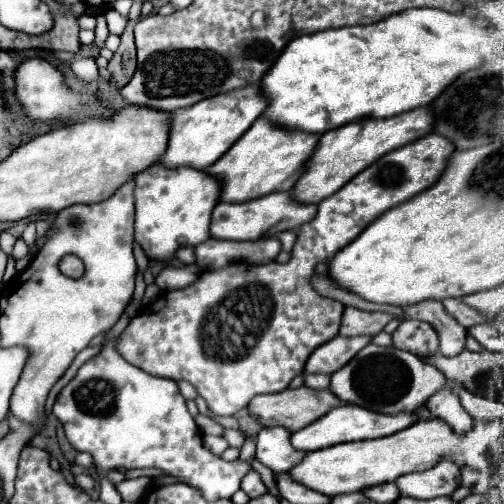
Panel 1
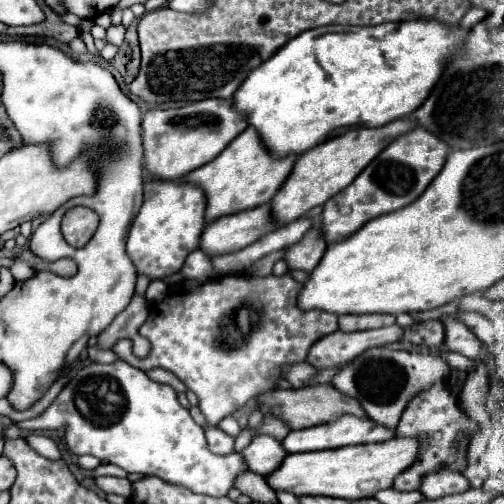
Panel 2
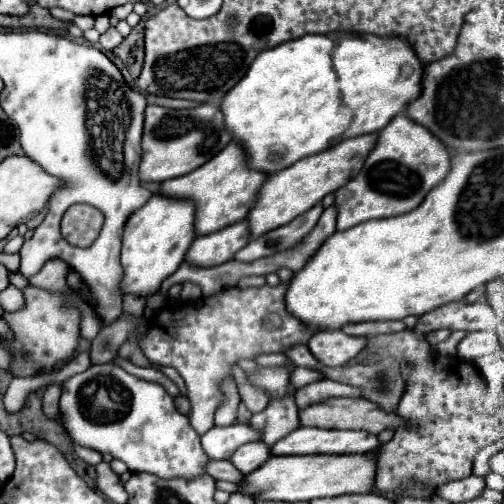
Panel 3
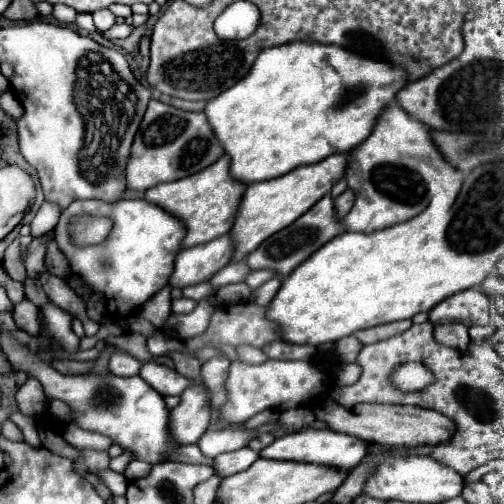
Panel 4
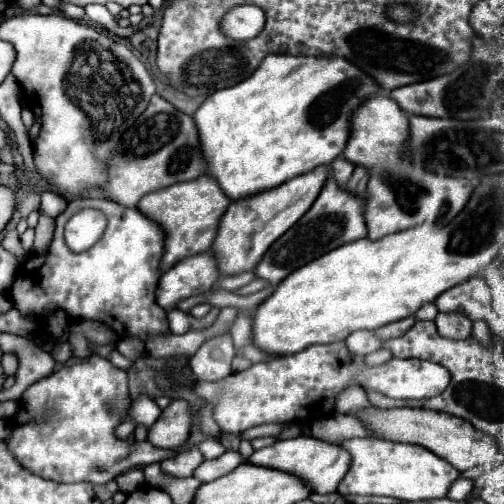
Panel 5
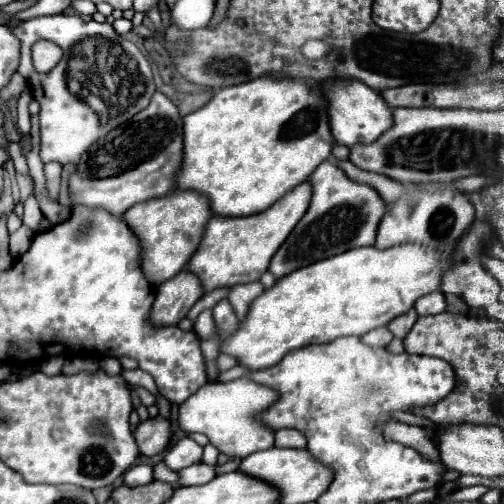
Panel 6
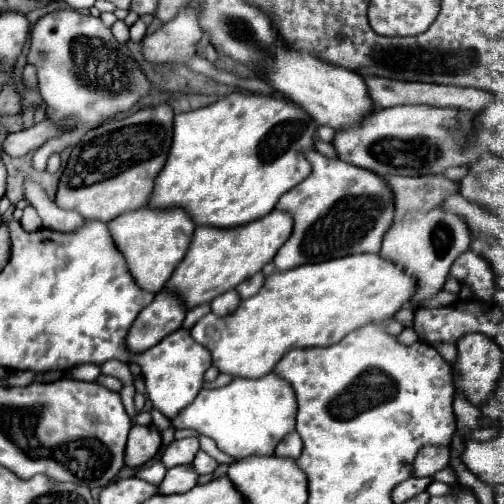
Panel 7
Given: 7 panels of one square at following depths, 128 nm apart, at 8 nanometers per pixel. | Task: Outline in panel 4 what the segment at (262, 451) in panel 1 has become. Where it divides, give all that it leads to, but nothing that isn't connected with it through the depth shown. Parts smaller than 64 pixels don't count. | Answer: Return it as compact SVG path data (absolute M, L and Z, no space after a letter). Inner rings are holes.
M240 448L236 452L226 452L226 454L220 454L216 456L216 474L226 478L226 476L232 476L232 474L238 474L246 468L250 468L252 462L256 462L260 458L260 452L252 450L252 448Z

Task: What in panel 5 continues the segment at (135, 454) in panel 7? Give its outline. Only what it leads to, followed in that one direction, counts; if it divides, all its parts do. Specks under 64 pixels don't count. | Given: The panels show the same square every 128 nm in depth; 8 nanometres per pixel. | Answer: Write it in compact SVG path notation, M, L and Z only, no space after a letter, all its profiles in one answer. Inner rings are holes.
M174 400L166 410L162 410L158 422L148 430L148 442L152 442L158 448L174 450L188 440L190 428L192 428L190 404L186 400Z

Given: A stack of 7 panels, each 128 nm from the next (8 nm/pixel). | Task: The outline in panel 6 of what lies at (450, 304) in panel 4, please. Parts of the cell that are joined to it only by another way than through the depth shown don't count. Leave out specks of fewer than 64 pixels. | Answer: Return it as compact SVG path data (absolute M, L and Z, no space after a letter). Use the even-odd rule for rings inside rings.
M460 262L452 266L444 278L440 290L444 294L454 294L462 298L470 308L486 308L498 300L500 286L494 276L490 276L480 262Z

